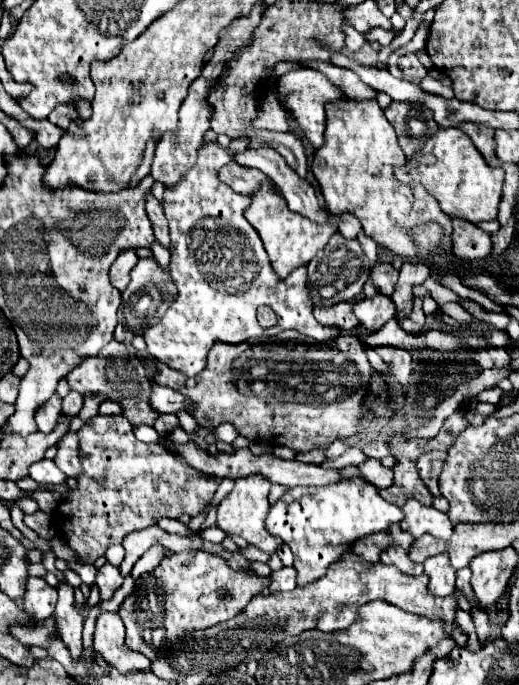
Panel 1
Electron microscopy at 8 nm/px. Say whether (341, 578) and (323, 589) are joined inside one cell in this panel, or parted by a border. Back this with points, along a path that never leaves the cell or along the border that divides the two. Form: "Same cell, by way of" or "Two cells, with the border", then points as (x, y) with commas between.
Same cell, by way of (328, 586)

